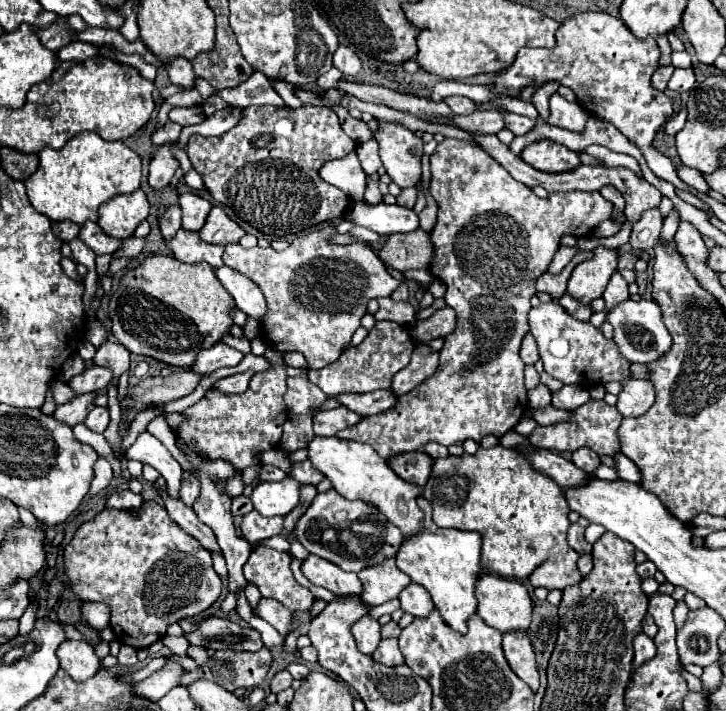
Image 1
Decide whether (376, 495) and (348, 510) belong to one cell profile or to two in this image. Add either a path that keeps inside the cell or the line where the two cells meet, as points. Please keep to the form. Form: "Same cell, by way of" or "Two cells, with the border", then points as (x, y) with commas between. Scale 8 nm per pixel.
Two cells, with the border (333, 488), (339, 495), (342, 495), (349, 501), (361, 500), (370, 504), (377, 511), (380, 511), (387, 521), (398, 527), (404, 540)

